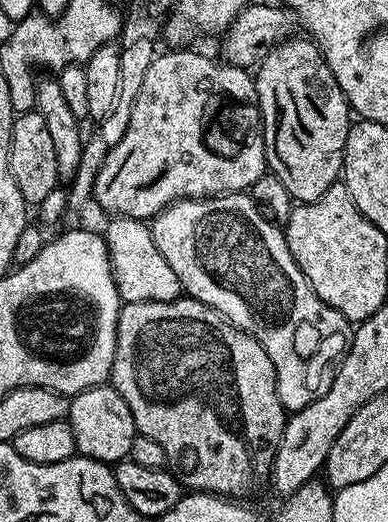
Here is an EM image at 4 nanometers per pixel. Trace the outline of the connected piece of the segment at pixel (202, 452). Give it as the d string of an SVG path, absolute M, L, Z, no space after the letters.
M181 296L172 302L124 302L120 307L116 325L116 351L112 361L110 384L116 389L118 396L126 400L126 408L130 408L130 416L134 416L137 431L150 436L150 440L155 440L162 447L162 452L166 452L167 469L176 475L181 487L201 494L218 494L240 500L245 497L244 482L252 486L255 482L260 482L263 478L265 481L269 477L272 461L276 459L276 446L280 442L286 421L286 411L276 387L274 364L270 364L270 356L266 356L262 344L258 344L256 338L232 325L219 312L202 304L197 298Z

